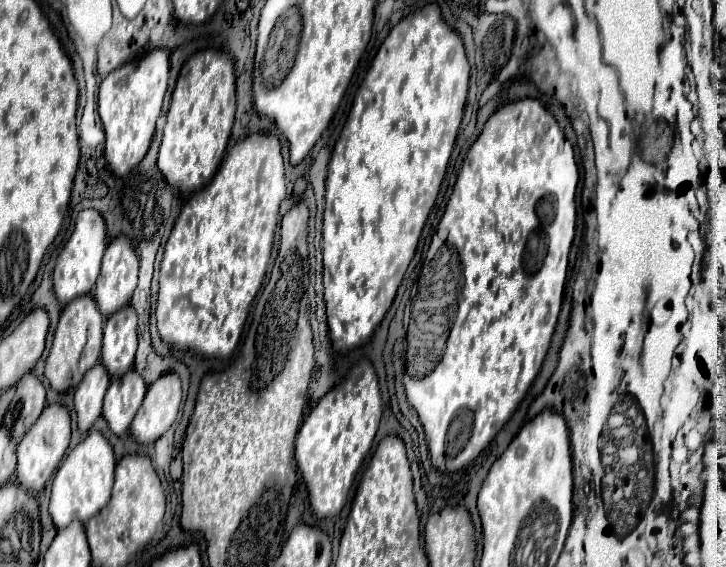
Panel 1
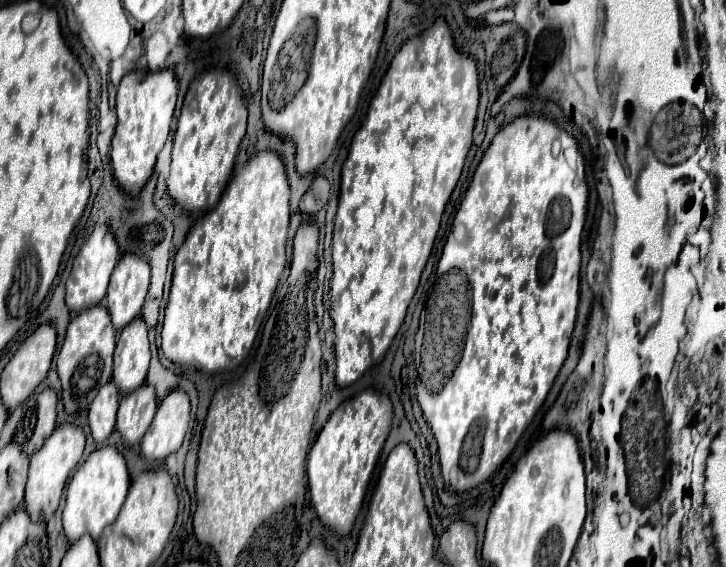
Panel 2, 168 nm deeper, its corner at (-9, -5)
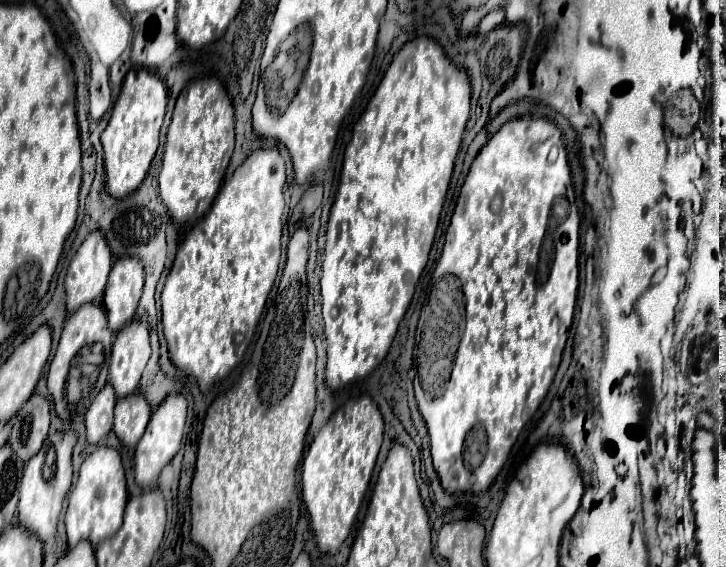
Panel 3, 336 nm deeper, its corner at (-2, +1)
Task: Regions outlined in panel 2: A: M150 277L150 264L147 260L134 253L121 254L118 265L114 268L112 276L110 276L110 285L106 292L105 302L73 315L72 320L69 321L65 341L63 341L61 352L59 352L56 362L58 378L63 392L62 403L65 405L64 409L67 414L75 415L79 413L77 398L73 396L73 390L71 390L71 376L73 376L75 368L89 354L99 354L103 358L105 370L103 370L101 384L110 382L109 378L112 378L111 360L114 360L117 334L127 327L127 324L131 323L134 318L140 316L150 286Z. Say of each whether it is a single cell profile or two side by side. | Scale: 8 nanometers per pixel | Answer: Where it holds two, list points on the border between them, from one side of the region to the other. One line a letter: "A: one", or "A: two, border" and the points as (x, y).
A: two, border (104, 302), (112, 326), (117, 333)

